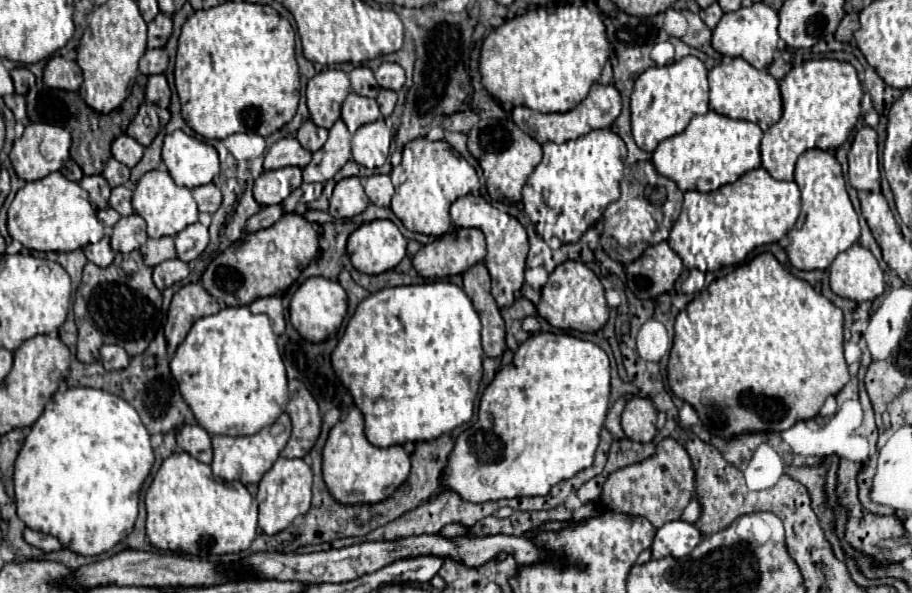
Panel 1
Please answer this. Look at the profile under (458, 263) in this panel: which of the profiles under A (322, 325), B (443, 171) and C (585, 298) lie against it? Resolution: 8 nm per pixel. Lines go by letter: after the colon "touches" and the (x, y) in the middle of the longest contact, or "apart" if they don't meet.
A: apart
B: touches (443, 234)
C: apart

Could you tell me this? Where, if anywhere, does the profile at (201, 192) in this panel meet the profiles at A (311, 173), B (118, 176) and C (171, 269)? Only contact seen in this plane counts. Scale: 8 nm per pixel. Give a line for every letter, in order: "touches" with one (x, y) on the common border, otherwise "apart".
A: apart
B: apart
C: apart

